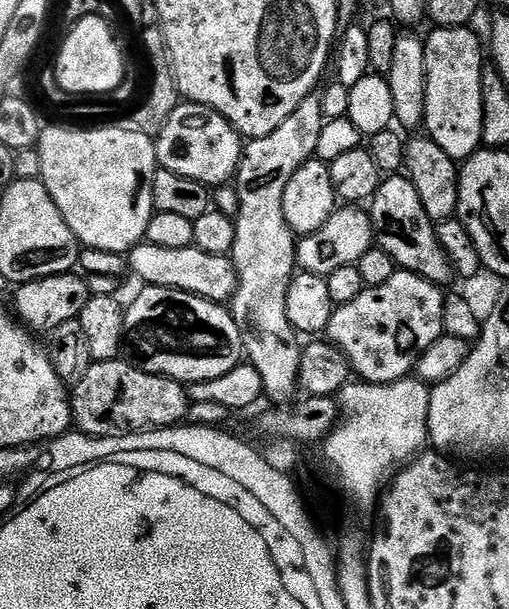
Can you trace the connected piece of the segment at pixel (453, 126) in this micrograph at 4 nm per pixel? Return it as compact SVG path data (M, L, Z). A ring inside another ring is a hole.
M445 26L433 31L424 43L425 114L422 126L427 137L437 142L452 158L466 160L481 149L484 141L484 50L472 28Z

